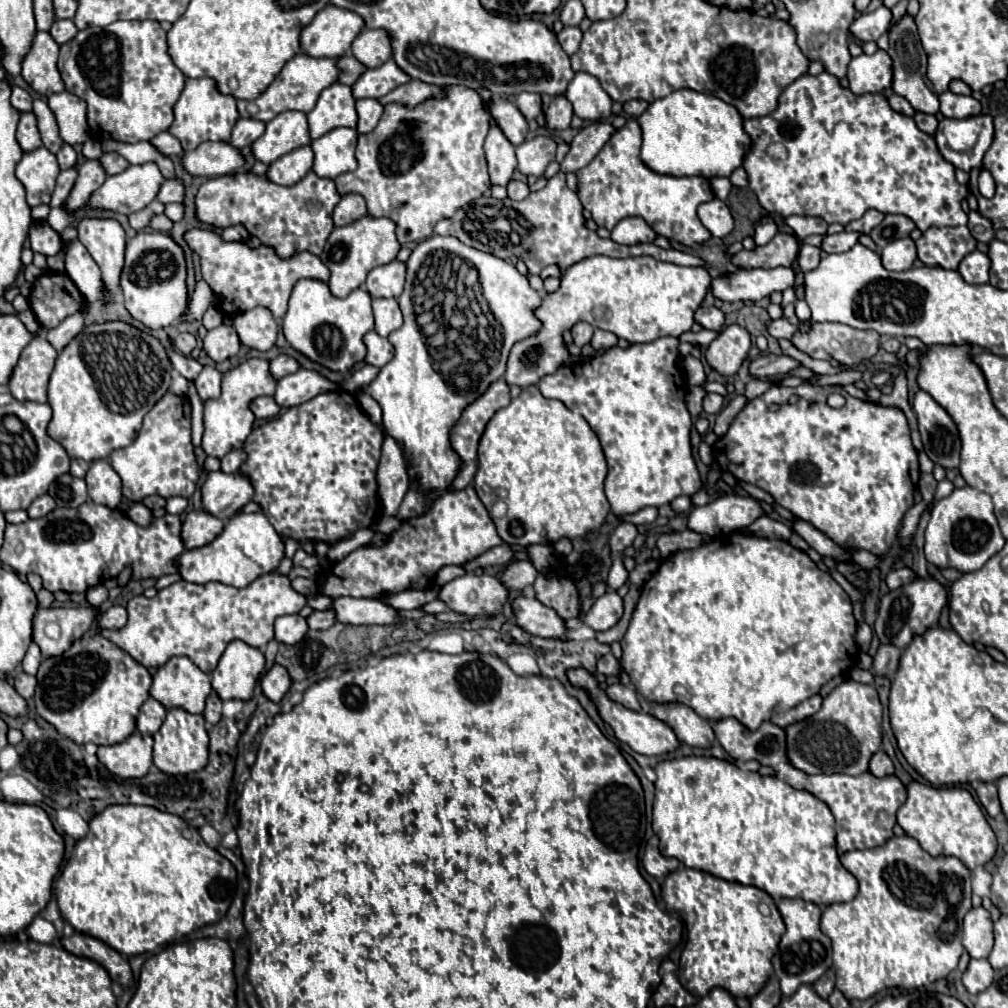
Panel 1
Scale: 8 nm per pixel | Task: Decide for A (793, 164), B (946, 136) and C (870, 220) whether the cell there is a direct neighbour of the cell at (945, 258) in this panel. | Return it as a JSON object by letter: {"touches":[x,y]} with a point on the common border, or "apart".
{"A":{"touches":[944,226]},"B":"apart","C":"apart"}

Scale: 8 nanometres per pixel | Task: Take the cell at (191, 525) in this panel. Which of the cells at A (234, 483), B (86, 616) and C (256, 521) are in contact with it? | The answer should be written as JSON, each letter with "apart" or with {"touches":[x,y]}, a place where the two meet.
{"A":{"touches":[214,516]},"B":"apart","C":{"touches":[209,543]}}

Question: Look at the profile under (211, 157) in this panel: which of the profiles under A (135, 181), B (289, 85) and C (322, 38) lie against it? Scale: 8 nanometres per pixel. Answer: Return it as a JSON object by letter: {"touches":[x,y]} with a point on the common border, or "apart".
{"A":"apart","B":"apart","C":"apart"}

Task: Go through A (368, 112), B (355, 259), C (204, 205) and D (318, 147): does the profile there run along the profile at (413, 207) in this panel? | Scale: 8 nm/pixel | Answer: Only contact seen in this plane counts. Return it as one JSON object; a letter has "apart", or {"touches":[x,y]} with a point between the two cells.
{"A":{"touches":[377,123]},"B":{"touches":[394,226]},"C":{"touches":[336,188]},"D":{"touches":[355,160]}}

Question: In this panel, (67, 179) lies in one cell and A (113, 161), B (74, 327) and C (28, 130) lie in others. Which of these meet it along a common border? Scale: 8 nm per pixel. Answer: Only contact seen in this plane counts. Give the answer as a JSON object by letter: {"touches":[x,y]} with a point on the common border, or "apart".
{"A":"apart","B":"apart","C":"apart"}

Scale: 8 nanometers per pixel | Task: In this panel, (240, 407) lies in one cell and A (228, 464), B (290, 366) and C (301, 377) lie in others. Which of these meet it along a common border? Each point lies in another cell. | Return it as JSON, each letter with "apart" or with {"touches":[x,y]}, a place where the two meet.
{"A":{"touches":[229,451]},"B":{"touches":[269,372]},"C":{"touches":[274,387]}}

